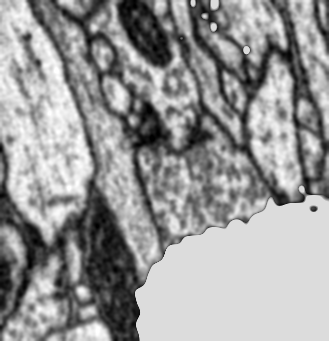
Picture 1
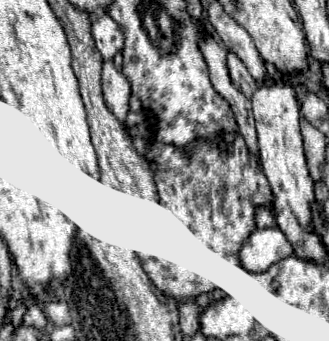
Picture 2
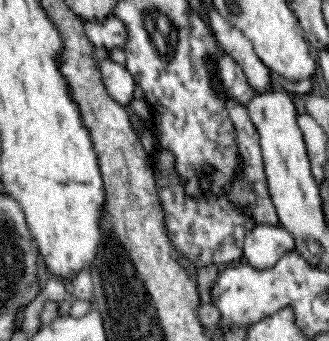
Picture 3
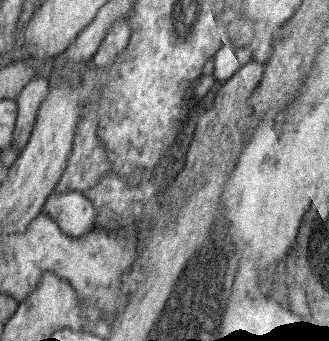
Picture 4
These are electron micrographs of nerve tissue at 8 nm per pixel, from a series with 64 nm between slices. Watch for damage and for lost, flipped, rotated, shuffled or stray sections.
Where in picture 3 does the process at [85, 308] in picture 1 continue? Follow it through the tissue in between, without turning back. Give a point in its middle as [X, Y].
[80, 307]

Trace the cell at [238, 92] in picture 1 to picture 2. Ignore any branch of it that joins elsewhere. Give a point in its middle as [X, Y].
[239, 73]

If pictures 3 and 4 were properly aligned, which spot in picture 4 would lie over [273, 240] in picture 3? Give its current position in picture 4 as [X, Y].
[62, 206]

